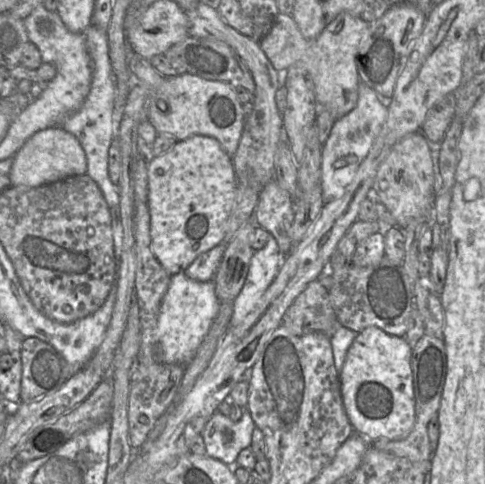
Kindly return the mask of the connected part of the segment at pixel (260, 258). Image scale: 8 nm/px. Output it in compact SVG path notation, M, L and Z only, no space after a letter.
M269 235L267 243L262 249L253 253L243 288L233 302L230 328L240 325L255 308L273 282L285 257L280 252L273 235Z

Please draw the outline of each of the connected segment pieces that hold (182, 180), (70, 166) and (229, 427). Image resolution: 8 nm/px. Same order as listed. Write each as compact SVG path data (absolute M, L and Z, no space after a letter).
M194 135L176 141L167 152L154 157L148 164L151 250L171 276L184 271L200 254L223 242L236 184L232 158L217 139L209 136Z
M56 126L35 133L24 143L13 156L8 176L11 186L38 187L85 174L87 174L87 159L80 142L61 126Z
M248 409L238 422L216 411L202 431L206 455L226 465L235 463L239 453L251 447L254 429Z

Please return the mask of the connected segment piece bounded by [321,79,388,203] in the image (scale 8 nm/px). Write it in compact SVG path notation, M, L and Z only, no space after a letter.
M360 82L357 104L349 113L336 119L326 143L322 146L321 188L324 203L339 199L352 182L359 166L386 121L388 108L378 99L377 93Z

